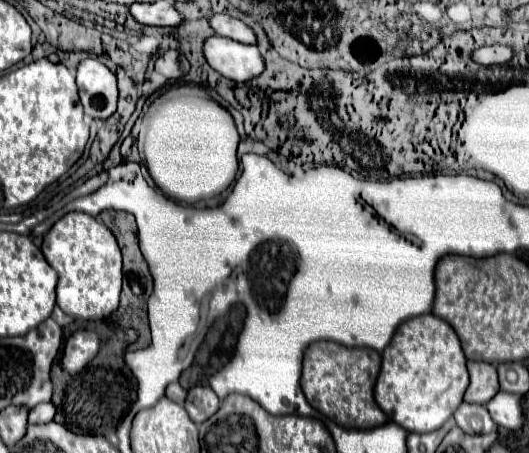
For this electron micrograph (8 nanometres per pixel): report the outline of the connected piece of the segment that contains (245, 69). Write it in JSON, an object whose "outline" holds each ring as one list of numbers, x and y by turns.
{"outline":[[212,36,204,42,208,64,234,82,248,82,264,72,264,58,258,46,246,46,224,36]]}

